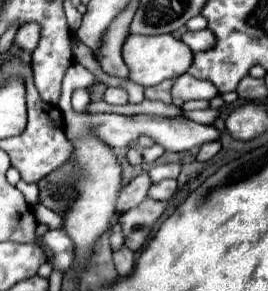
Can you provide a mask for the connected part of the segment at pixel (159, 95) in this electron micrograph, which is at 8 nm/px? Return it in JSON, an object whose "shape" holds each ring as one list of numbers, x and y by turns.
{"shape":[[162,81,154,87,144,89,144,97,146,99,154,99,154,101,162,101,162,103,172,104,171,89,174,81]]}

